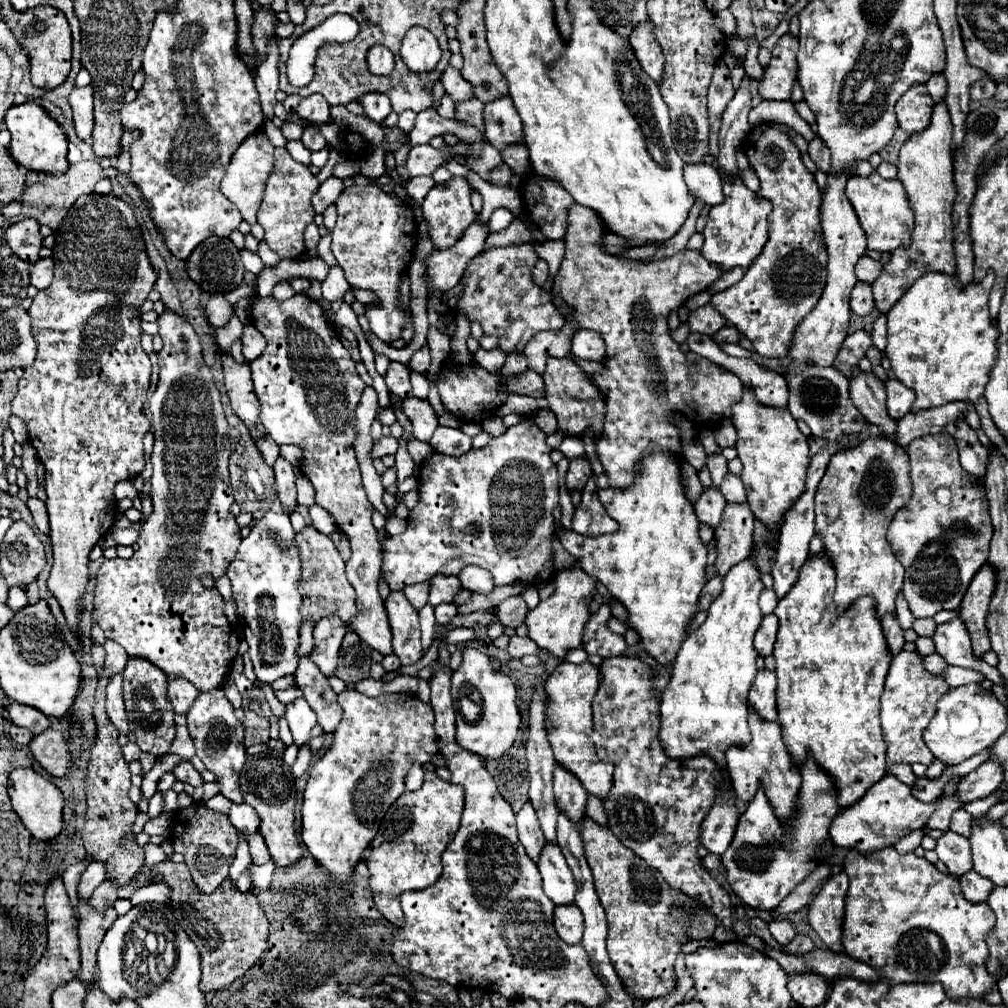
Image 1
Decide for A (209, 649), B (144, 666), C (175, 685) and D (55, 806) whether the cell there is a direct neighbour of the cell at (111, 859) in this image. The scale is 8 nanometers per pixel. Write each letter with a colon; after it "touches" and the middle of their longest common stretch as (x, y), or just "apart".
A: touches (119, 644)
B: touches (126, 664)
C: apart
D: apart

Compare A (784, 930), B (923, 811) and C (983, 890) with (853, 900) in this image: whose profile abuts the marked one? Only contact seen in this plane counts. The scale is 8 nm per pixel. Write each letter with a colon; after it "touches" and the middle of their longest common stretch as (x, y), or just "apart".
A: apart
B: touches (871, 851)
C: touches (965, 896)

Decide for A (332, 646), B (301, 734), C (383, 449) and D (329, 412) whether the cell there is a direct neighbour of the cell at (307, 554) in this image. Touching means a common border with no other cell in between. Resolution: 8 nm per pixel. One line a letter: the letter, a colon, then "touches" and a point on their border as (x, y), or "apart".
A: touches (338, 617)
B: apart
C: apart
D: touches (353, 590)

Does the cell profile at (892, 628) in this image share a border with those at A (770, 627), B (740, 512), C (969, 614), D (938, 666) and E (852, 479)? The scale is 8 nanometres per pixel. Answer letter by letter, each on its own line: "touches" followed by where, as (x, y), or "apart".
A: apart
B: apart
C: apart
D: apart
E: touches (887, 612)

